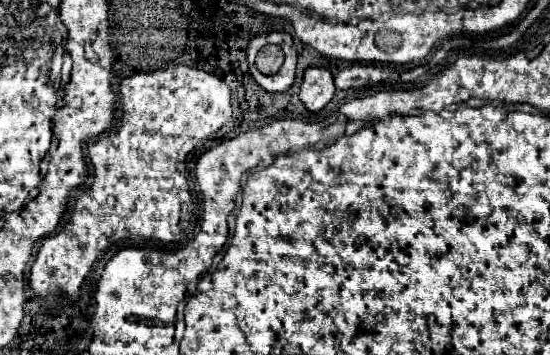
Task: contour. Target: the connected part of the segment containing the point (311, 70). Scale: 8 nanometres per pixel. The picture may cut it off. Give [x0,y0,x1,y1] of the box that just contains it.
[300,67,334,111]

